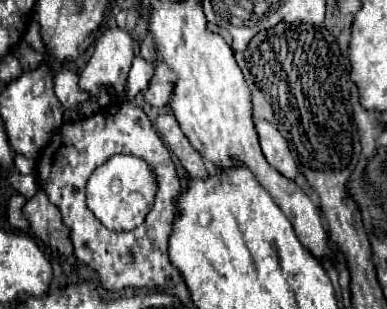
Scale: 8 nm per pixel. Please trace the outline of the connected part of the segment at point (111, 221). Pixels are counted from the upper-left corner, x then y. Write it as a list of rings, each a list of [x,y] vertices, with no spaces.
[[[111,157],[97,167],[87,183],[87,205],[93,215],[113,231],[133,231],[151,211],[157,193],[157,177],[151,165],[139,157]]]

